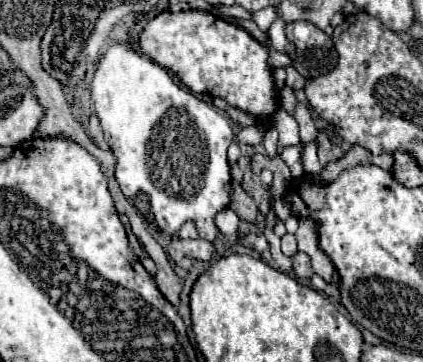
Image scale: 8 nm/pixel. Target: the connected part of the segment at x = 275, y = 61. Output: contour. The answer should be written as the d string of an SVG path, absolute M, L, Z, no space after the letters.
M269 38L261 40L261 44L263 44L263 46L269 50L269 60L267 60L267 64L269 64L269 68L271 68L271 70L275 70L275 68L286 67L287 64L293 64L289 56L285 56L285 54L279 54L279 52L277 52L277 50L271 46L271 40L269 40Z

